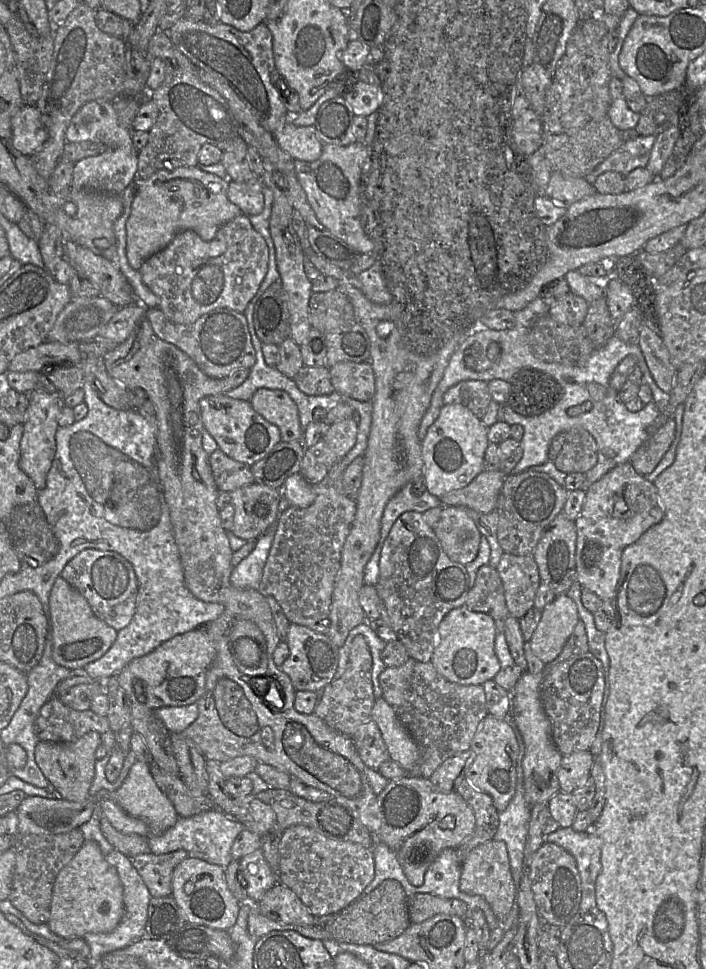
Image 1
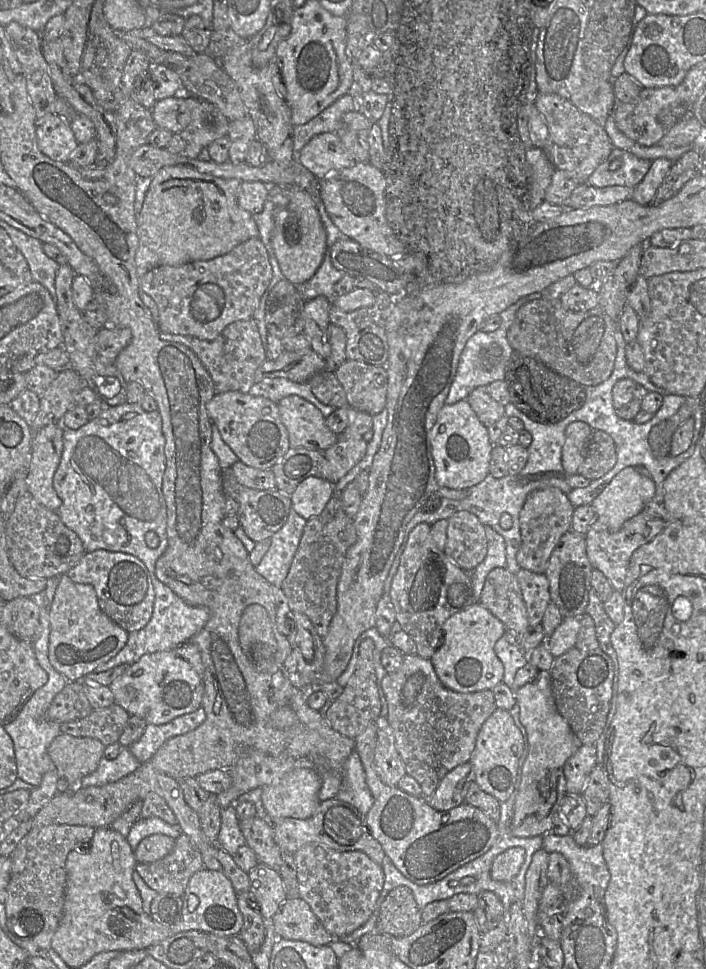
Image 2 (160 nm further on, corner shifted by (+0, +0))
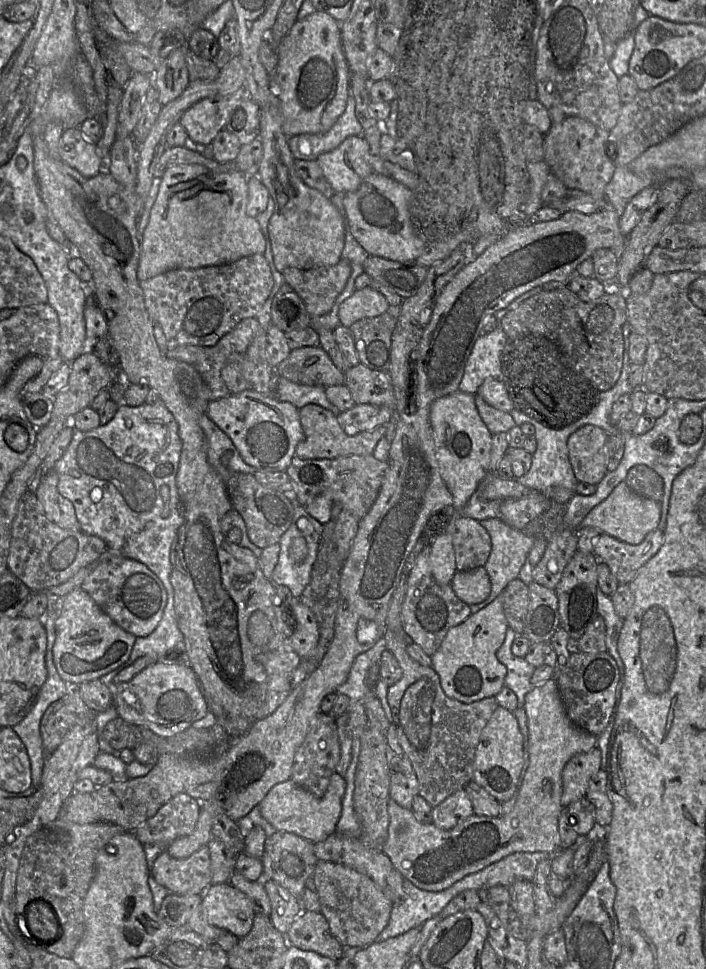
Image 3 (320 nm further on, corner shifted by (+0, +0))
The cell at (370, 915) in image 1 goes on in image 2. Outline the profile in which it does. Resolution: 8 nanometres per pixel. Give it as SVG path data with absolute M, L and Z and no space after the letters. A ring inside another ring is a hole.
M397 886L380 905L375 932L401 938L411 935L422 924L421 909L411 890L406 886Z

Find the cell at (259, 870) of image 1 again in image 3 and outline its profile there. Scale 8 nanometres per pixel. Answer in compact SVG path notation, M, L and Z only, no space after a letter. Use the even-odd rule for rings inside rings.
M263 879L262 884L271 903L269 919L273 927L285 935L294 920L304 911L300 899L271 879Z

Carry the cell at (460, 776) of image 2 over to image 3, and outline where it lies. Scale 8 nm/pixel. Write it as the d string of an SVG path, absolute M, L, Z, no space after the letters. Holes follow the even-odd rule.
M461 788L433 807L433 824L440 829L449 830L472 814L472 802L465 788Z

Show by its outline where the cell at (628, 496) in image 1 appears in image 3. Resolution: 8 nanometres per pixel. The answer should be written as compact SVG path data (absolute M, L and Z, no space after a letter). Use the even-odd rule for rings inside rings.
M659 528L647 534L638 545L600 534L594 543L593 554L609 567L619 584L629 584L641 567L659 551L663 541L664 532Z

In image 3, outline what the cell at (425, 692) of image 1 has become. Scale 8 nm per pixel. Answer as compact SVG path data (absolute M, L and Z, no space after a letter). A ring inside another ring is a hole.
M386 629L383 639L386 650L397 659L402 677L387 688L387 702L399 743L410 760L419 783L419 795L432 807L473 780L473 764L480 735L499 706L495 697L462 703L444 693L439 675L430 666L423 666L406 652L407 636Z

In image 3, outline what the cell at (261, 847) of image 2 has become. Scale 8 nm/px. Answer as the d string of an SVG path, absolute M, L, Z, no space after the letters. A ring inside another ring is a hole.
M275 831L265 840L264 852L259 859L264 879L271 879L286 888L294 897L301 899L306 881L314 872L319 859L314 853L314 843L296 834Z

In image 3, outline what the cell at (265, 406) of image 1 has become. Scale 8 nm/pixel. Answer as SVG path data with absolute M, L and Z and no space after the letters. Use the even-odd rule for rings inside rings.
M307 404L299 409L300 423L304 438L297 445L294 456L301 459L331 459L350 455L372 455L379 440L386 434L387 425L379 425L355 435L344 432L333 412L315 404Z

